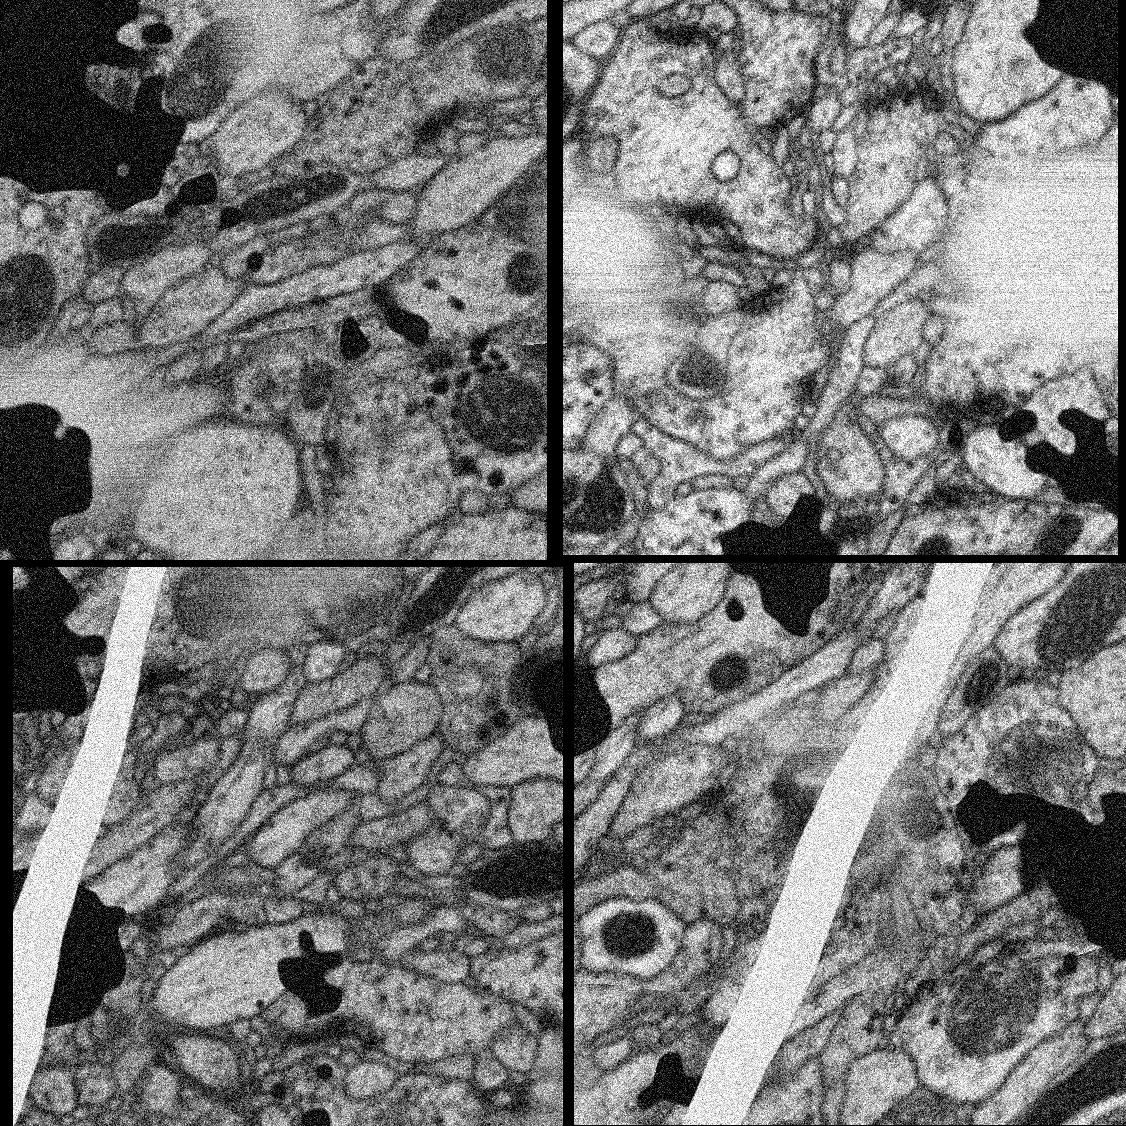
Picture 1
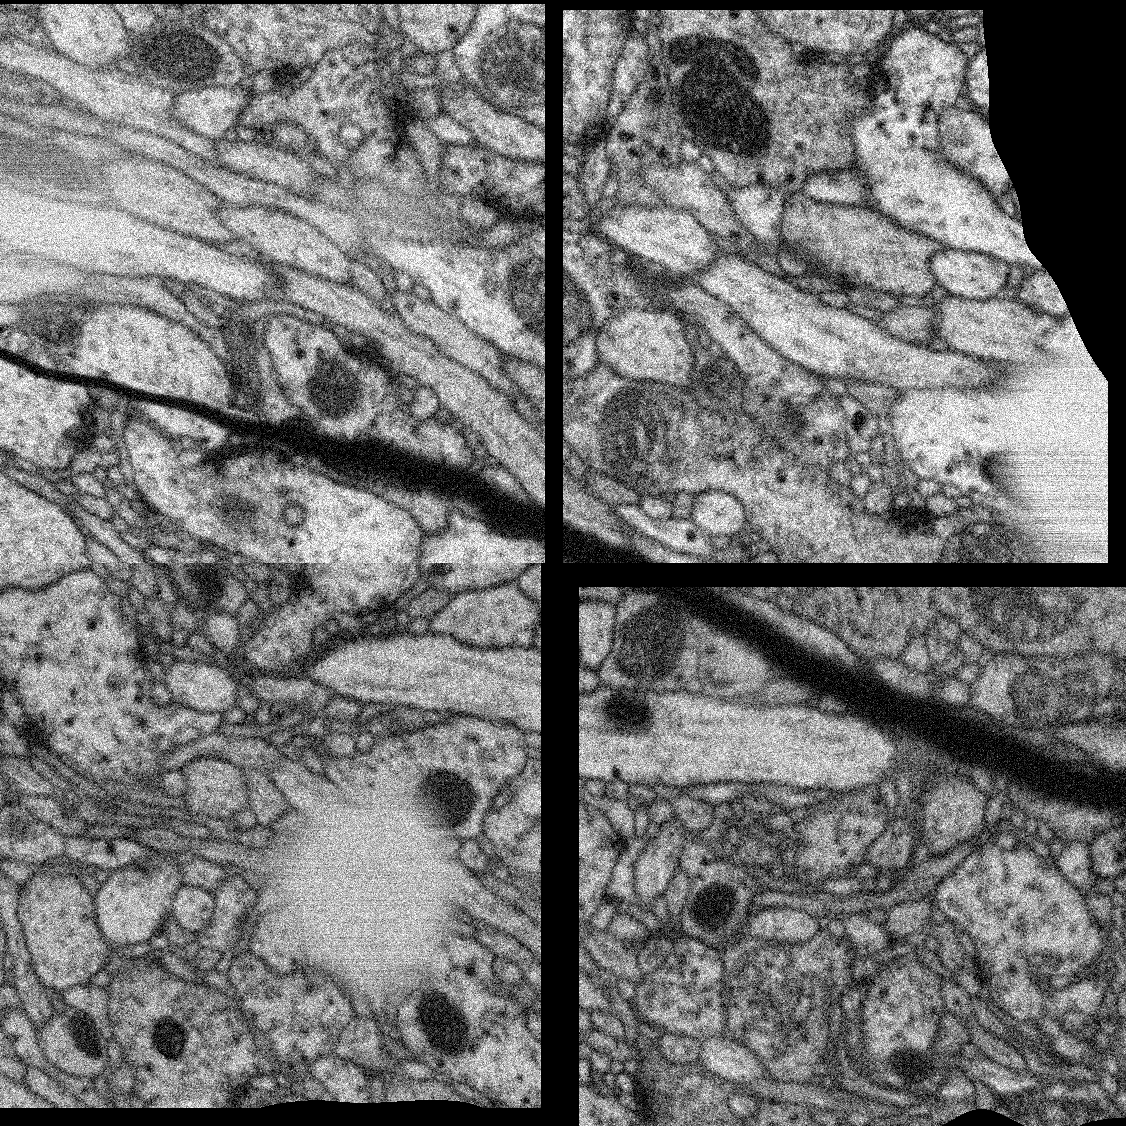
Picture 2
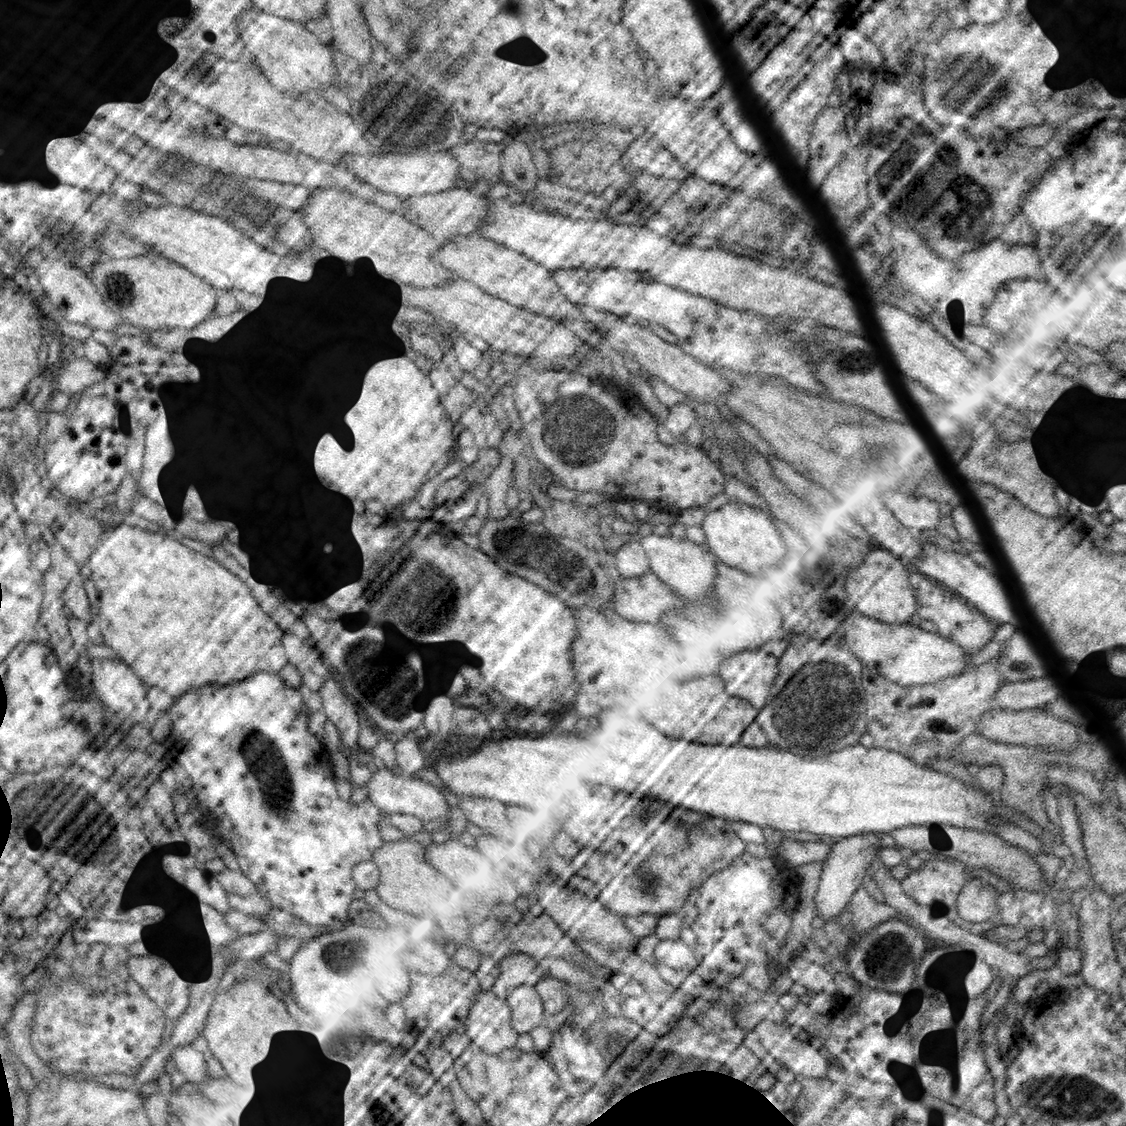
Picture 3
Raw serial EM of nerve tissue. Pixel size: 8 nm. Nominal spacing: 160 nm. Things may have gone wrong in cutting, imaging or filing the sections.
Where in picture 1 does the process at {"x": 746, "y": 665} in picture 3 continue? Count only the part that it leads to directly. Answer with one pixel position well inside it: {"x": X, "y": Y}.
{"x": 537, "y": 804}

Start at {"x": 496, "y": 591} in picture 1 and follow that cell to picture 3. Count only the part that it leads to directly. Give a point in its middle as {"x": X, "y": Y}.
{"x": 742, "y": 537}

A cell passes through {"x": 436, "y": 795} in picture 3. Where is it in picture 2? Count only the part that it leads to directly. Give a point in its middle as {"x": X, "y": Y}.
{"x": 204, "y": 685}

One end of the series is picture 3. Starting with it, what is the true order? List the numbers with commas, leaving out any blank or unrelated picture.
3, 2, 1

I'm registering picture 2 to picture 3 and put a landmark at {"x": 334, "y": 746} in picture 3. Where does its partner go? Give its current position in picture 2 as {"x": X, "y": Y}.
{"x": 152, "y": 647}

